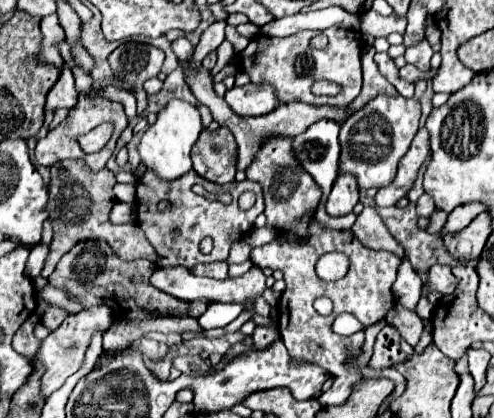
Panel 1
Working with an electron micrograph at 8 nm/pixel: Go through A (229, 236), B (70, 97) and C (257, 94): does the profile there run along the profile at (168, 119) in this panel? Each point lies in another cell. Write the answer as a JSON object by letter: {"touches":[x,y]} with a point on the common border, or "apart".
{"A":{"touches":[165,179]},"B":"apart","C":"apart"}

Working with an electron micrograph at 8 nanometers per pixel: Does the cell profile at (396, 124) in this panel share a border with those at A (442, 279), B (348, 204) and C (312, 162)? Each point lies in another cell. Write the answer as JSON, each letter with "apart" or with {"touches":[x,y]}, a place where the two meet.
{"A":"apart","B":{"touches":[354,177]},"C":{"touches":[340,149]}}

